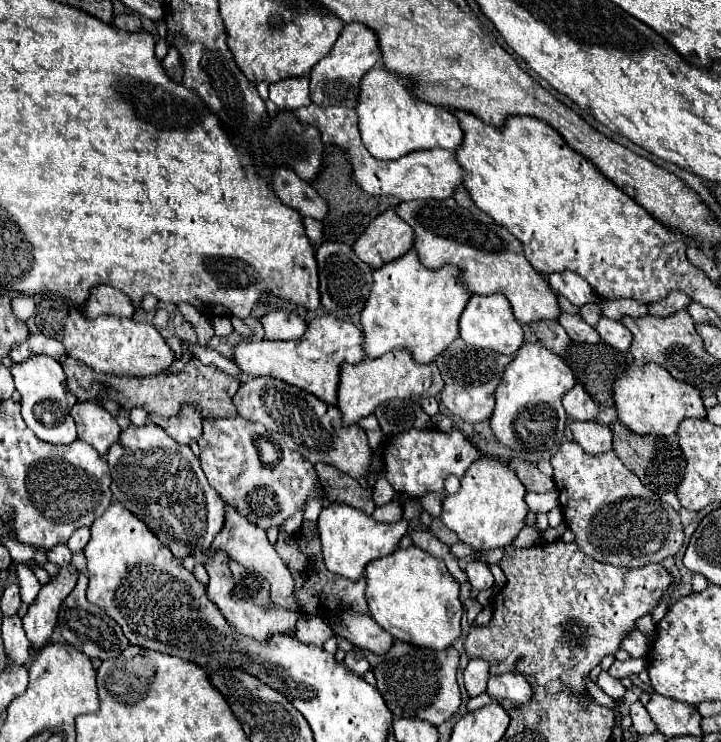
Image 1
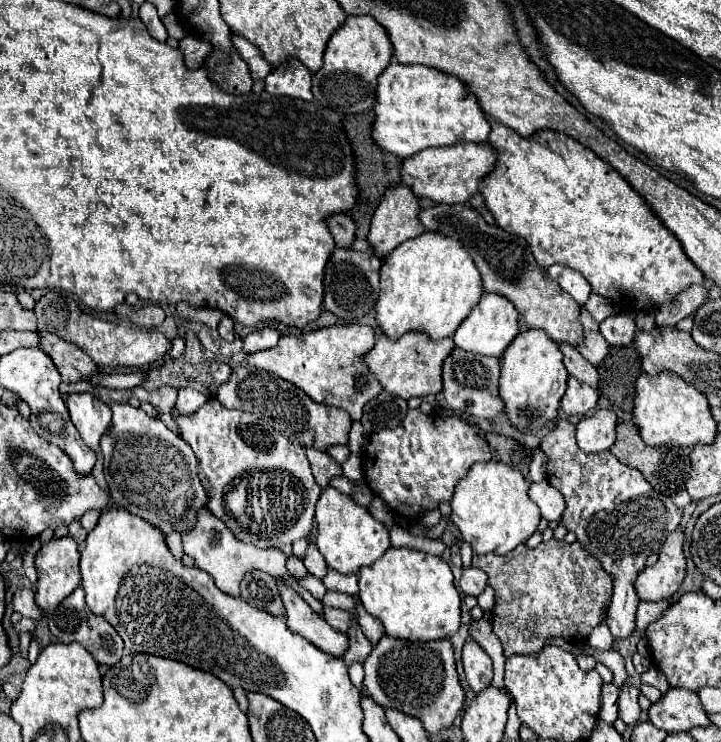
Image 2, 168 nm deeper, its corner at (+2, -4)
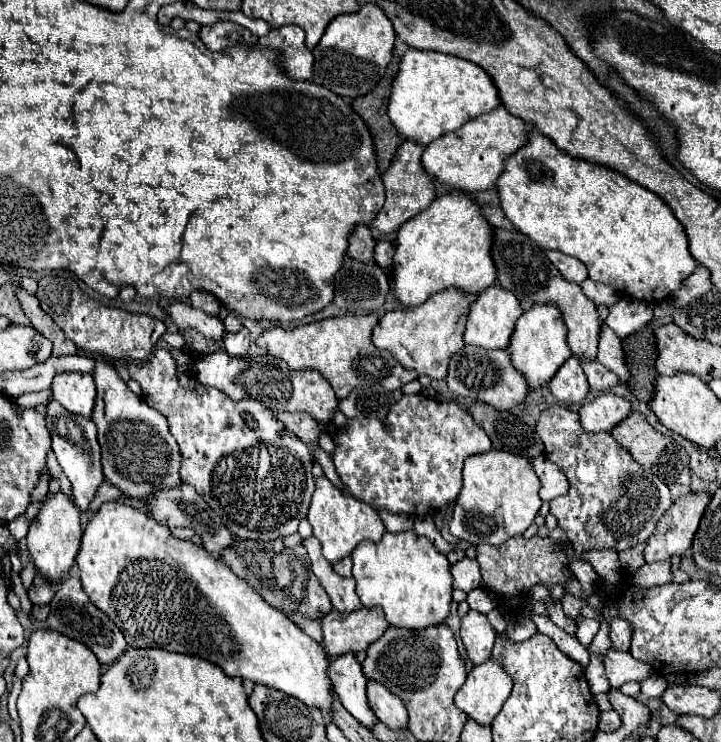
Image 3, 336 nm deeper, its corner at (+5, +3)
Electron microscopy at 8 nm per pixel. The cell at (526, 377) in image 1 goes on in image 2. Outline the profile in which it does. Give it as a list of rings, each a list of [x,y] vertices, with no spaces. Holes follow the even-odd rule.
[[[530,328],[520,332],[504,352],[500,376],[500,396],[506,404],[504,412],[510,422],[524,434],[540,434],[544,428],[550,428],[556,420],[558,402],[566,390],[568,372],[562,364],[562,352],[558,342],[552,340],[544,330]]]

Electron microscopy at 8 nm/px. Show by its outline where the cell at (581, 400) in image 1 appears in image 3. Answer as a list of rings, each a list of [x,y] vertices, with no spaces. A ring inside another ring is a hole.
[[[569,357],[549,383],[549,391],[565,405],[575,405],[589,393],[587,377],[575,357]]]

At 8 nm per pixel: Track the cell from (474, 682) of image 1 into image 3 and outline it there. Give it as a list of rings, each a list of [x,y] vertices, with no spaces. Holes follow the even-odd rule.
[[[469,611],[461,619],[461,641],[473,665],[481,665],[489,659],[495,643],[495,631],[483,613]]]

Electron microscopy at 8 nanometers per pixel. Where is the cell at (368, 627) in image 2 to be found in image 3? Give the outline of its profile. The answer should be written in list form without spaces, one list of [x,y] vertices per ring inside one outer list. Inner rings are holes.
[[[361,607],[353,613],[329,611],[317,619],[323,627],[323,647],[329,657],[367,651],[371,643],[375,643],[389,623],[381,607]]]

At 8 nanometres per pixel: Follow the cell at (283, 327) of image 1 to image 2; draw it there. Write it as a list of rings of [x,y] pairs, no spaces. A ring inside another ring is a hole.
[[[260,328],[256,332],[250,332],[248,336],[242,338],[242,350],[244,354],[252,354],[258,350],[268,350],[272,346],[276,346],[276,342],[280,340],[280,334],[272,328]]]

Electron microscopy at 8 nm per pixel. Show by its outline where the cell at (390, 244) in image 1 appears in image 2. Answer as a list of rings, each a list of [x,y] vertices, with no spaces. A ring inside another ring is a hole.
[[[398,182],[394,188],[388,188],[382,196],[380,206],[376,208],[376,212],[372,216],[370,232],[368,232],[368,242],[374,246],[376,256],[384,258],[404,240],[420,236],[424,232],[424,226],[420,224],[418,214],[420,214],[420,198],[412,190],[408,190],[408,186],[404,182]]]

